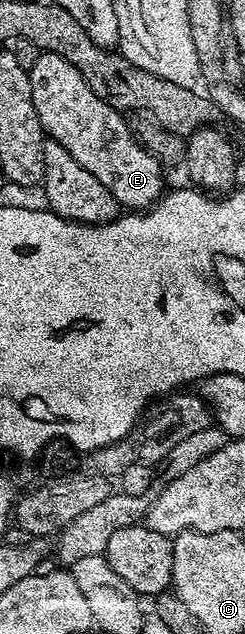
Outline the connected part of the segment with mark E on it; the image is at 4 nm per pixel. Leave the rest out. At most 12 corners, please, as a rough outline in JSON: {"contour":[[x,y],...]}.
{"contour":[[56,53],[28,68],[55,139],[126,209],[162,198],[161,161]]}

